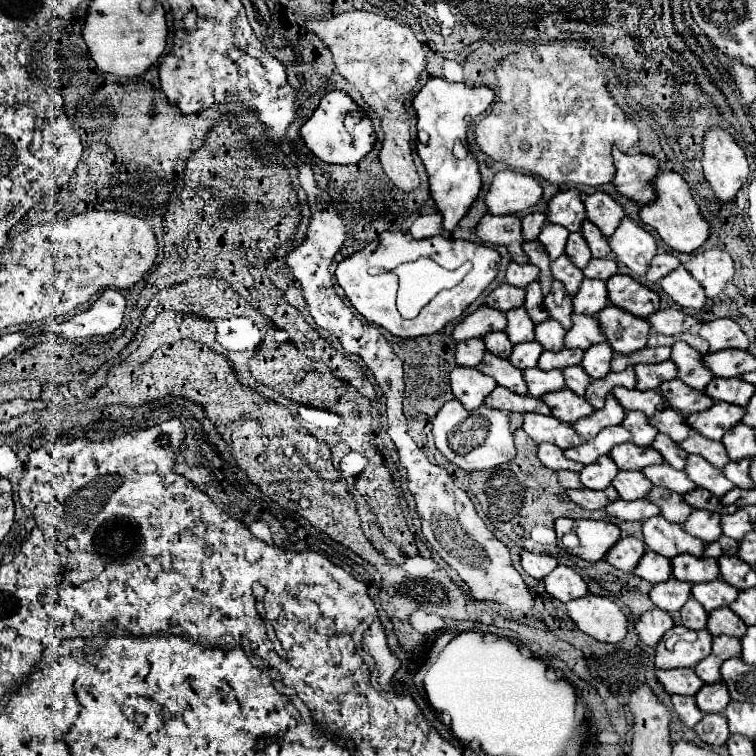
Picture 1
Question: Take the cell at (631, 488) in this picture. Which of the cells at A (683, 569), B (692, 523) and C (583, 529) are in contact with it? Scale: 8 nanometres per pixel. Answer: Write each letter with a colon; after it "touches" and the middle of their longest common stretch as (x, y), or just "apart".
A: apart
B: apart
C: apart

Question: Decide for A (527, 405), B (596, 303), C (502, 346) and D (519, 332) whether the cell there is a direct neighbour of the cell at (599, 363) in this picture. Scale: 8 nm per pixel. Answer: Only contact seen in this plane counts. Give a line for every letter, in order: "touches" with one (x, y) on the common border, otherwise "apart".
A: apart
B: apart
C: apart
D: apart

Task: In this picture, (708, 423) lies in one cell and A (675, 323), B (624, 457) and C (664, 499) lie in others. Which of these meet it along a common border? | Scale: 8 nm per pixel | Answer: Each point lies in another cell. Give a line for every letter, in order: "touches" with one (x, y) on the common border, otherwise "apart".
A: apart
B: apart
C: apart

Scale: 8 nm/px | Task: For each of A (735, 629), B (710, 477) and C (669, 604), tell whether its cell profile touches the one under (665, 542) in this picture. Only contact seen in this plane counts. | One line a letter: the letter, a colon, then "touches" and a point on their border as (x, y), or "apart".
A: apart
B: apart
C: apart

